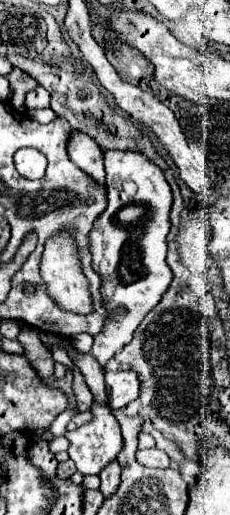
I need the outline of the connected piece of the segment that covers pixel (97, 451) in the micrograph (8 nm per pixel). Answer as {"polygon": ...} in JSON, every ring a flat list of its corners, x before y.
{"polygon":[[94,401,92,407,90,407,90,413,92,413,90,423,86,423,80,429,70,431,66,435,66,439,70,441,68,455,76,463,76,469,82,475,98,475,102,471,102,467,106,467,106,463,110,463,110,459,116,459,116,455,118,455,118,451,122,447,122,435,120,435,118,419,110,411,110,407,106,403]]}

